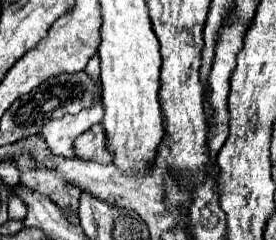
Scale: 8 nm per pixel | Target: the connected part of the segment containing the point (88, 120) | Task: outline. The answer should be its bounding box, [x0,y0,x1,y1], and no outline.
[42,100,104,158]

